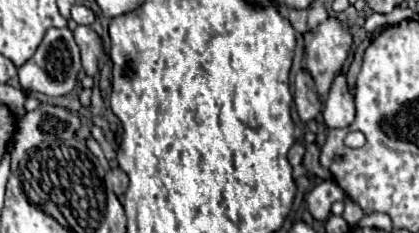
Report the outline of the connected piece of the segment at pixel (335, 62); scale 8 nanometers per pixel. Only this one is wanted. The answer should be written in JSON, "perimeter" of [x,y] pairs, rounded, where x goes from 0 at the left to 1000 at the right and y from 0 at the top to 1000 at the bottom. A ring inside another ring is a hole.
{"perimeter":[[[785,73],[728,150],[728,288],[747,322],[761,416],[785,399],[795,330],[819,296],[833,210],[838,150],[800,73]]]}

